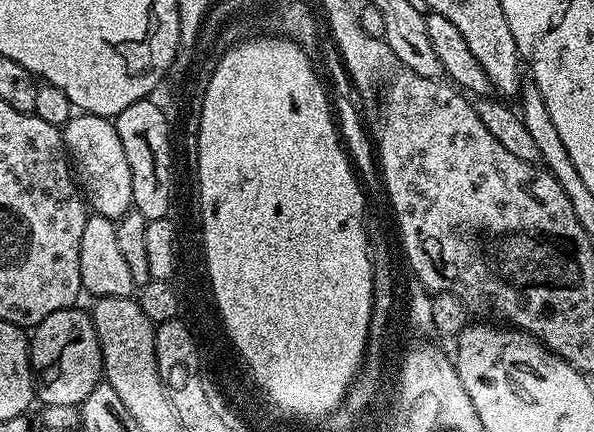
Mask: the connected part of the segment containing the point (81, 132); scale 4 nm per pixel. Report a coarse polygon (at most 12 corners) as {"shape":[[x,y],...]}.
{"shape":[[74,114],[66,153],[88,207],[114,222],[133,208],[116,123]]}

